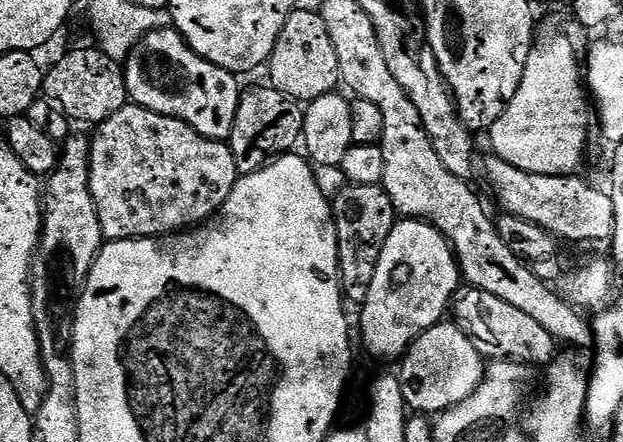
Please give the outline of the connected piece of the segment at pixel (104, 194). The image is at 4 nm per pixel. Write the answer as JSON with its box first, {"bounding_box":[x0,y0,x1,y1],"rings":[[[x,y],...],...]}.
{"bounding_box":[90,102,238,241],"rings":[[[129,102],[125,108],[118,110],[118,114],[110,114],[106,122],[95,125],[91,133],[90,143],[92,150],[90,154],[90,194],[94,198],[94,210],[98,210],[98,222],[104,235],[105,241],[109,240],[138,240],[141,238],[159,238],[171,236],[181,230],[191,229],[212,219],[219,212],[221,206],[230,198],[238,179],[236,163],[231,147],[225,141],[211,140],[202,134],[198,134],[186,122],[182,122],[173,116],[158,114],[149,108],[143,108],[140,104]]]}

